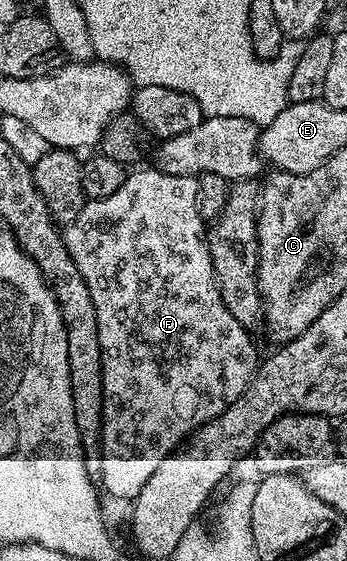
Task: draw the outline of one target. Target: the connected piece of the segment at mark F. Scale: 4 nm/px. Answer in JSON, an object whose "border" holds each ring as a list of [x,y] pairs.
{"border":[[[148,166],[141,172],[129,171],[124,177],[122,186],[118,186],[118,190],[110,194],[110,198],[88,200],[82,206],[82,214],[78,214],[78,218],[74,218],[74,222],[70,222],[63,229],[66,250],[70,250],[70,258],[74,258],[74,266],[78,266],[78,274],[86,278],[90,298],[94,302],[94,314],[98,314],[98,342],[102,342],[102,390],[104,391],[98,480],[102,488],[102,483],[104,483],[103,491],[105,493],[108,491],[116,500],[135,501],[142,486],[146,486],[150,474],[158,470],[162,458],[177,451],[182,441],[191,437],[193,431],[201,428],[207,420],[215,420],[216,417],[222,415],[244,393],[258,367],[256,344],[248,337],[251,336],[249,329],[243,328],[238,318],[230,314],[220,293],[220,283],[216,281],[216,271],[208,249],[206,221],[198,214],[199,193],[200,181],[194,176],[166,174],[159,172],[154,166]]]}

